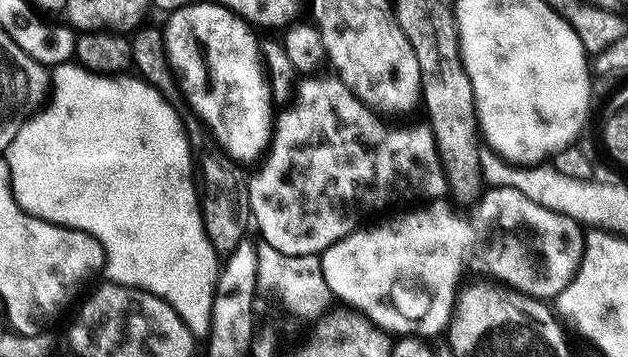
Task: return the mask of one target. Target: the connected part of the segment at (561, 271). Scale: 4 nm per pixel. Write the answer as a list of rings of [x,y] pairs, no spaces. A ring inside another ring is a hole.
[[[489,188],[481,197],[481,212],[477,216],[525,216],[533,228],[537,228],[537,244],[541,244],[541,252],[544,252],[540,260],[541,269],[545,274],[553,271],[553,277],[558,282],[568,282],[577,273],[581,265],[581,255],[585,252],[585,232],[582,225],[573,220],[570,216],[555,210],[547,210],[531,198],[523,198],[519,190],[514,188]]]

